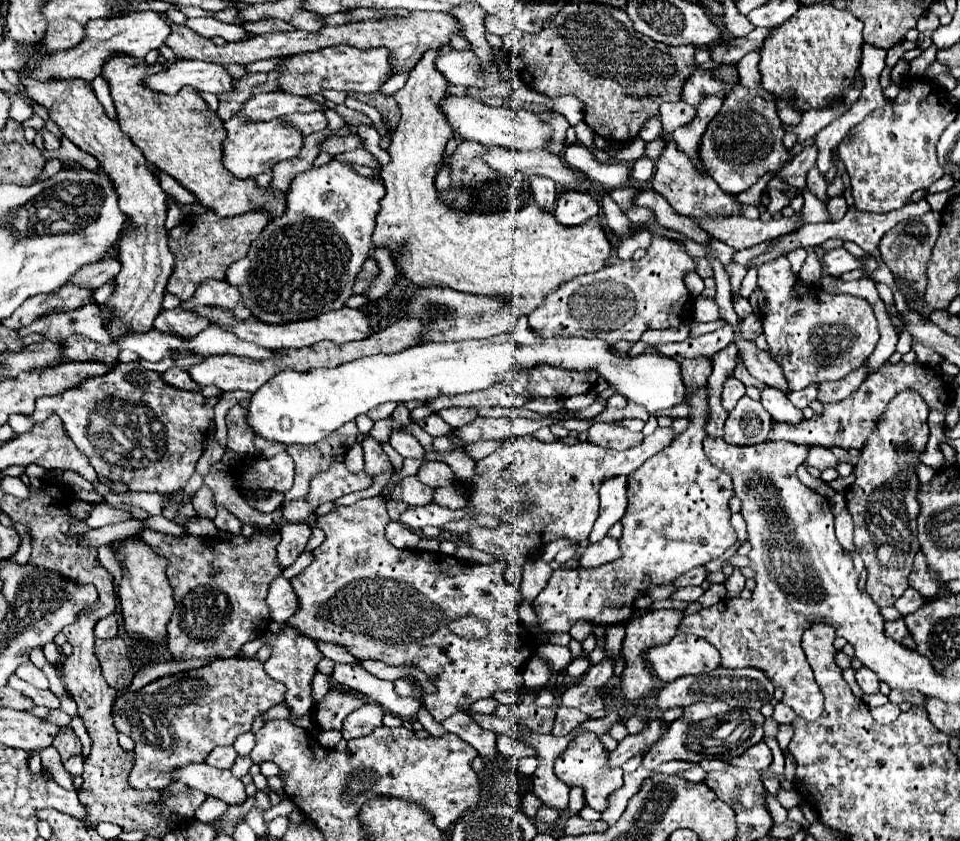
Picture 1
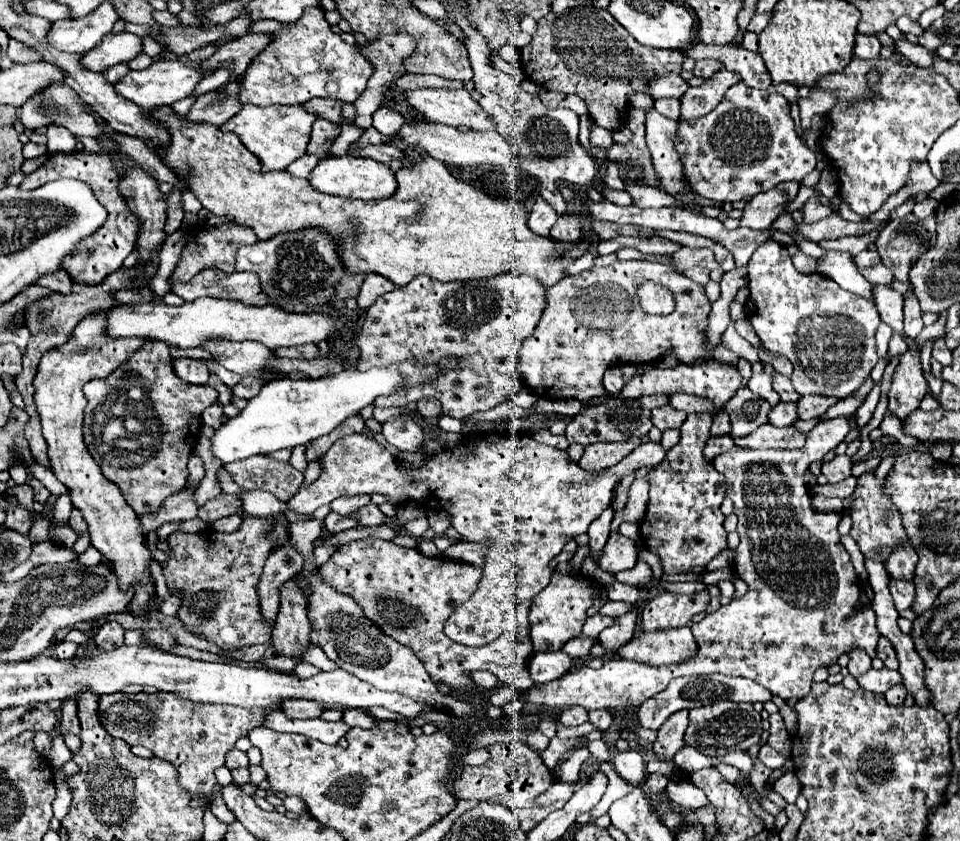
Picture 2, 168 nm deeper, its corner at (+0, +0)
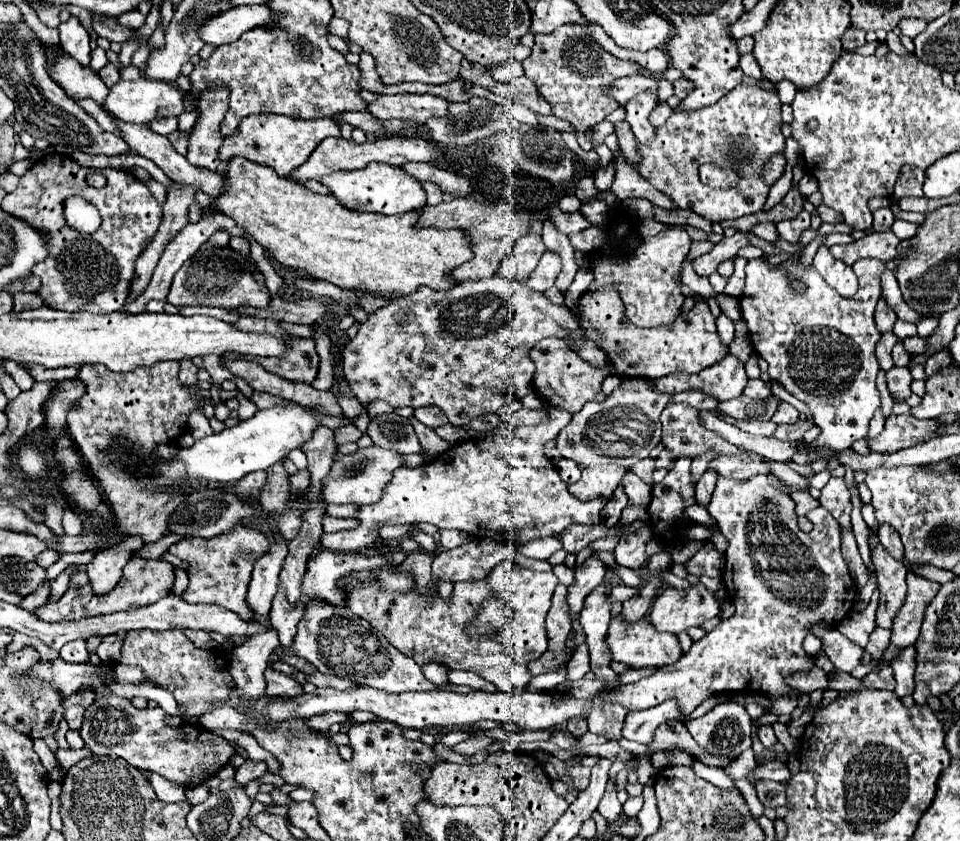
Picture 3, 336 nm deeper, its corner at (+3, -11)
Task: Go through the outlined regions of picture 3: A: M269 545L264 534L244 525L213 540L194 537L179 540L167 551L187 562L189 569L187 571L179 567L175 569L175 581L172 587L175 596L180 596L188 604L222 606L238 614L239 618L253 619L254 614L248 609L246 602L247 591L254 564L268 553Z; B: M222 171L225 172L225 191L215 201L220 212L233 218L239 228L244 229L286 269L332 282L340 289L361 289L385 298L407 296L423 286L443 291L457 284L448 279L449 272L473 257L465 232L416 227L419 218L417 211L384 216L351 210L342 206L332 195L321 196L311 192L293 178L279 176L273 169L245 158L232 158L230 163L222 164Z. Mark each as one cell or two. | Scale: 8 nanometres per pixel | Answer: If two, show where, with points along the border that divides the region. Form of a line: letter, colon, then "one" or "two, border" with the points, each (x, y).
A: two, border (187, 571), (188, 582), (181, 597)
B: one

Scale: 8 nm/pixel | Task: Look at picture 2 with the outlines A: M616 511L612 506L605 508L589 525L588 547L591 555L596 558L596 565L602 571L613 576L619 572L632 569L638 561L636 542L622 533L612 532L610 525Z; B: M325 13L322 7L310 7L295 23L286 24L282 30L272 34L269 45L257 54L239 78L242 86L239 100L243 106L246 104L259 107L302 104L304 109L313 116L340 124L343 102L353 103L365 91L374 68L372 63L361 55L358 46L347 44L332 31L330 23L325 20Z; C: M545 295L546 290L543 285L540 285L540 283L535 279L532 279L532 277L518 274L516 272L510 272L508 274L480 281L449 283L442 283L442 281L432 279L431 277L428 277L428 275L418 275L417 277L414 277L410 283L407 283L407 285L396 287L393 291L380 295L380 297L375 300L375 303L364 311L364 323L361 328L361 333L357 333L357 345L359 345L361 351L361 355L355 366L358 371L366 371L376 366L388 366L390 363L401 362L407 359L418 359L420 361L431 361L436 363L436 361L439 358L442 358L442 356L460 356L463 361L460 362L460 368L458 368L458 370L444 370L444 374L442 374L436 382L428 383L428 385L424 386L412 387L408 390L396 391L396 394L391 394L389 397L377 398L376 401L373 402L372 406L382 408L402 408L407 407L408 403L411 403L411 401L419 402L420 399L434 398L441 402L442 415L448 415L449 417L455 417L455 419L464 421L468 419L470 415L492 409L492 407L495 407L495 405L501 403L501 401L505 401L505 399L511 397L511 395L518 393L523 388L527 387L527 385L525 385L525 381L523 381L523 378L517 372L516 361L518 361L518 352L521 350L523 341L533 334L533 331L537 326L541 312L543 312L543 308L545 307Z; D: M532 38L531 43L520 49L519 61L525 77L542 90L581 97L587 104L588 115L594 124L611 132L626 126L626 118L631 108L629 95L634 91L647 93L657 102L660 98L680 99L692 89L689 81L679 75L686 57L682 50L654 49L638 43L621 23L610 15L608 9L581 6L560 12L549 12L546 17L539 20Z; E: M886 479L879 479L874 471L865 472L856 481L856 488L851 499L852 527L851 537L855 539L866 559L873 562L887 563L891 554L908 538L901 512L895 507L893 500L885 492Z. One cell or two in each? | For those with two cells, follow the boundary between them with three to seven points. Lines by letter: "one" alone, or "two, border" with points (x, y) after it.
A: two, border (612, 532), (608, 535), (599, 554), (595, 557)
B: two, border (342, 102), (337, 98), (313, 97), (301, 103)
C: one
D: two, border (678, 75), (674, 73), (663, 74), (651, 84), (647, 91), (648, 93)
E: one

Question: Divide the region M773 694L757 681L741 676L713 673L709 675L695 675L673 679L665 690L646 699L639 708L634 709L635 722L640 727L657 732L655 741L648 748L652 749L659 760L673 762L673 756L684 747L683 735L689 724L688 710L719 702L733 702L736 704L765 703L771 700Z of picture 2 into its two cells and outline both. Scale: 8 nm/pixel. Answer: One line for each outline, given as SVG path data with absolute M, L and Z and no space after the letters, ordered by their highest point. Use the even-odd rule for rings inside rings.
M713 673L709 675L679 677L678 679L673 679L665 690L646 699L639 708L634 709L634 713L637 713L637 717L634 715L634 719L638 726L657 731L670 715L678 711L713 705L713 703L719 702L733 702L742 705L764 704L766 701L771 700L772 697L773 694L757 683L757 681L741 676Z
M682 710L670 715L661 727L657 729L657 736L652 745L652 749L659 760L673 762L673 756L684 747L683 735L689 724L688 710Z

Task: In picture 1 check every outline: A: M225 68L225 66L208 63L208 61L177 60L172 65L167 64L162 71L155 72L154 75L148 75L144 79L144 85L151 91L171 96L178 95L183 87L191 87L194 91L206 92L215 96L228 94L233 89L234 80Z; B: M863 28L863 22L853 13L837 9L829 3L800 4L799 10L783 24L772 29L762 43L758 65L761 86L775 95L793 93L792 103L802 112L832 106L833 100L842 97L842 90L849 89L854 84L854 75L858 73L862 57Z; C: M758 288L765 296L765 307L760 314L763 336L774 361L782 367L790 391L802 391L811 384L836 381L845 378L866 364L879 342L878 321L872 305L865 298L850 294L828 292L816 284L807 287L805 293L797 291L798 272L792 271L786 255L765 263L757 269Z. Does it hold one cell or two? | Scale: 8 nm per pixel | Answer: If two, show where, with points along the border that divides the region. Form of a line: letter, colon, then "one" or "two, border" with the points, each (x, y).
A: one
B: one
C: one

